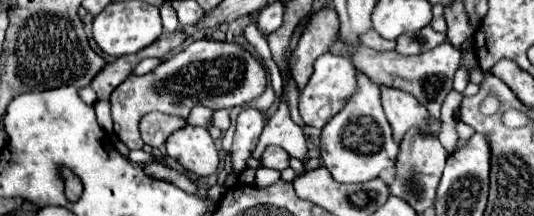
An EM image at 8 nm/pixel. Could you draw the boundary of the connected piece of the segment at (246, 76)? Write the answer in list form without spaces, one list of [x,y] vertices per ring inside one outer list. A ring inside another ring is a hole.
[[[212,39],[192,41],[186,49],[162,61],[154,71],[146,75],[130,75],[114,89],[114,93],[110,95],[114,131],[128,149],[142,149],[138,121],[150,111],[188,117],[190,109],[198,103],[204,103],[204,107],[210,107],[212,111],[232,109],[256,99],[264,89],[264,67],[240,45],[226,41],[220,43]]]

